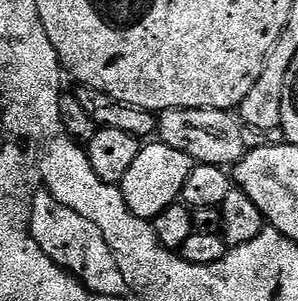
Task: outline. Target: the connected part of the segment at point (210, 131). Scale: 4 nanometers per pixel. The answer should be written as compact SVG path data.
M165 109L156 122L159 144L174 147L201 165L235 166L246 152L243 132L241 122L226 109Z

